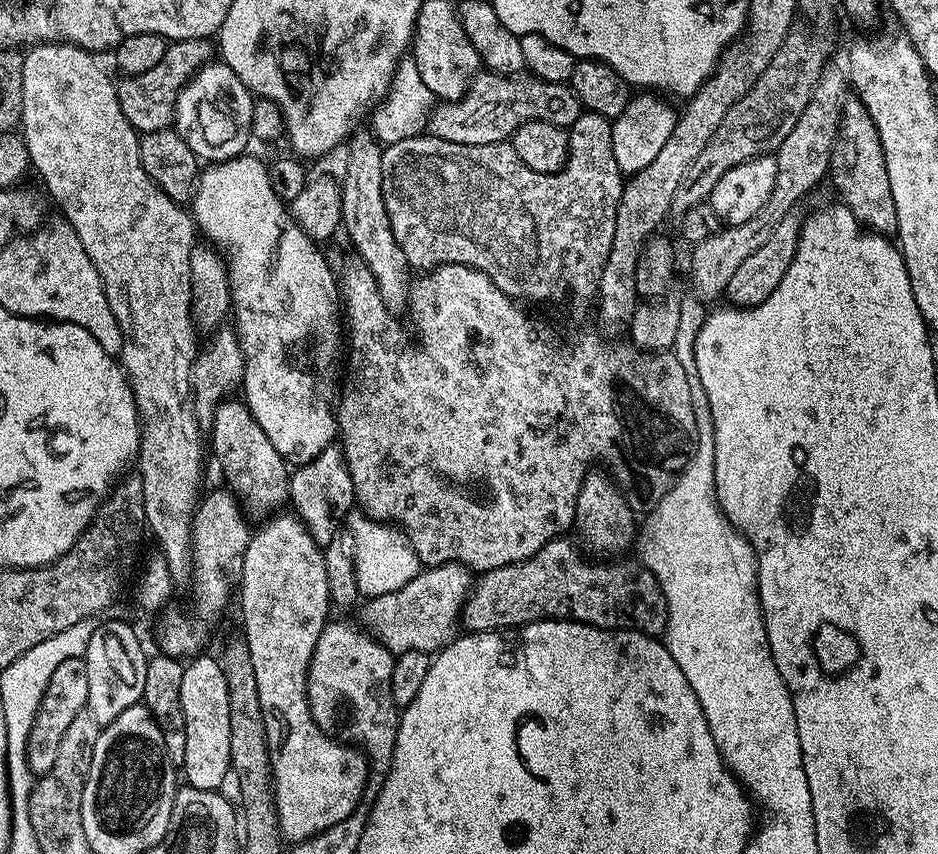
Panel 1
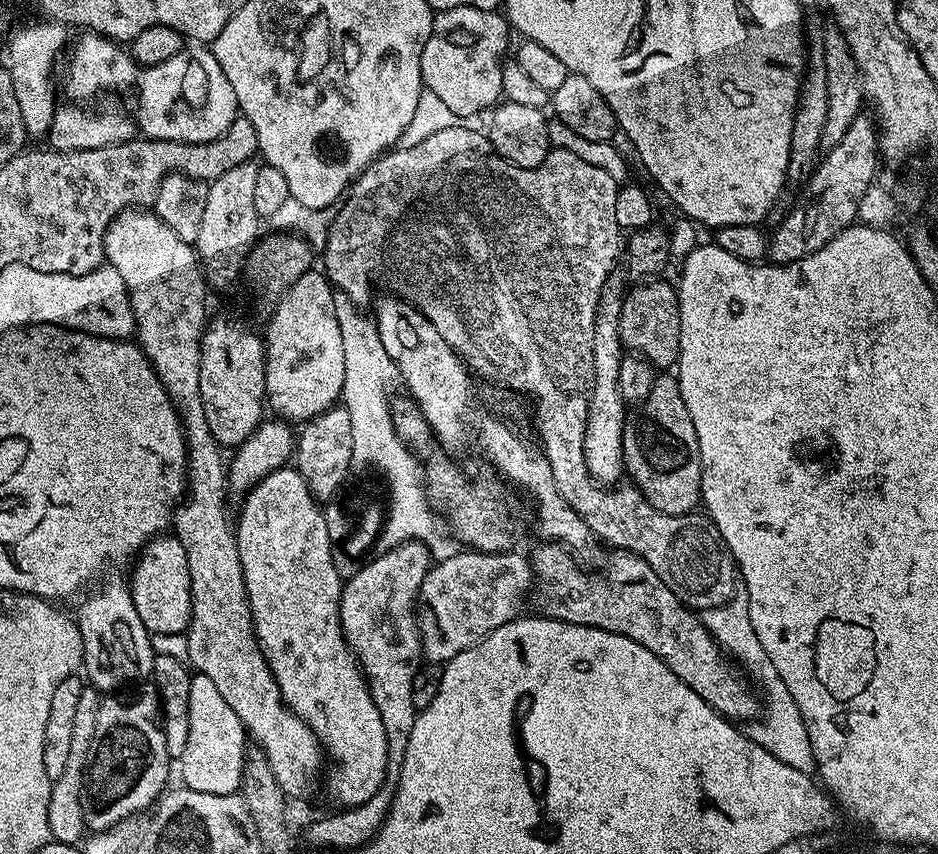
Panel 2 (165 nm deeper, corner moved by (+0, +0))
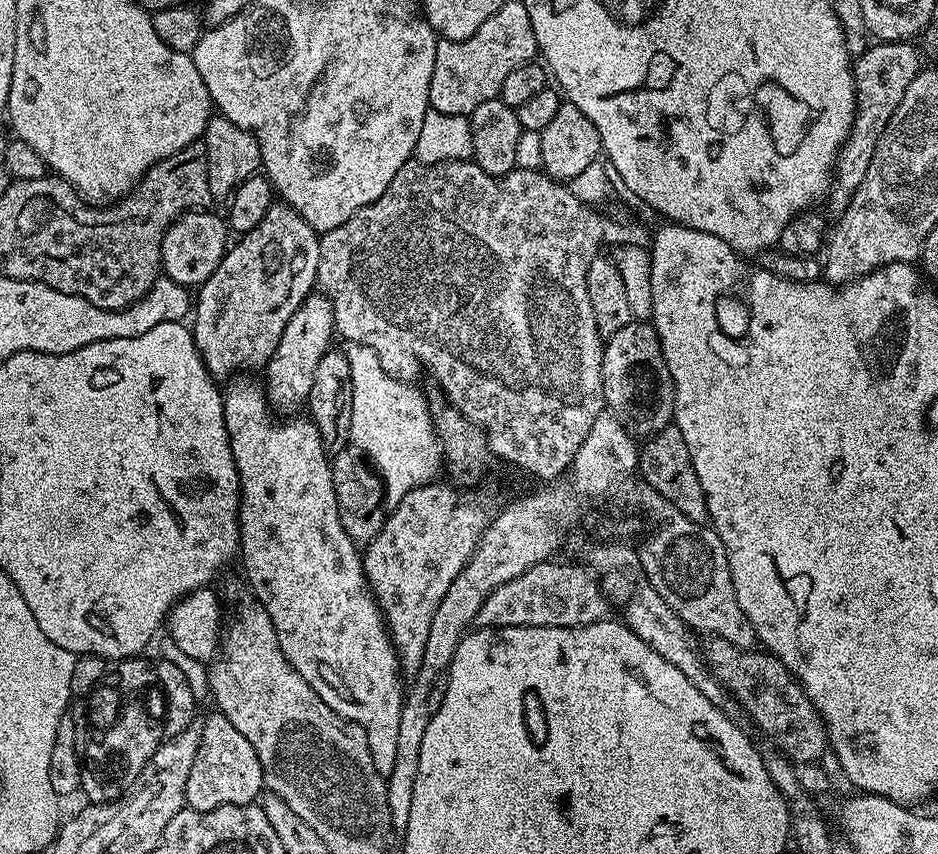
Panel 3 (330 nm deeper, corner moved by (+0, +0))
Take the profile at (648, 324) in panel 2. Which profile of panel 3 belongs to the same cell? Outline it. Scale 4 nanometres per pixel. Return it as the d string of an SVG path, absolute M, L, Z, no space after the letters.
M651 323L627 324L604 340L602 394L607 411L615 416L633 437L650 437L673 423L676 414L676 391L660 349L660 339Z

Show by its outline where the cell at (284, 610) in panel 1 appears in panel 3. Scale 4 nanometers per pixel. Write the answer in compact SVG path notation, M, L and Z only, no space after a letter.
M236 378L227 389L223 389L224 397L224 421L226 422L226 434L230 437L232 457L236 463L236 473L240 476L240 547L239 559L244 559L244 576L247 587L253 596L262 602L266 614L270 614L270 622L274 622L274 630L278 634L278 642L282 646L282 654L298 670L306 682L342 718L362 726L366 730L366 742L370 748L370 758L374 760L374 770L382 777L387 778L390 770L394 770L394 757L398 742L398 718L402 714L402 702L404 701L405 689L400 688L402 681L400 663L396 658L396 652L391 641L388 639L388 631L384 617L380 614L380 608L376 605L376 597L368 589L368 581L364 579L364 561L361 549L356 549L354 541L348 537L349 529L340 521L338 498L334 494L334 478L332 477L332 465L329 453L324 447L322 438L316 429L316 423L304 414L296 414L291 418L281 418L273 413L268 405L268 397L261 385L252 381L252 378Z

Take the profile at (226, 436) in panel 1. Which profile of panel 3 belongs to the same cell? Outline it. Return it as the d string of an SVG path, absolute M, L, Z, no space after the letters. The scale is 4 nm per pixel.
M273 202L266 210L266 218L262 218L262 222L258 222L258 226L254 226L254 230L243 233L237 240L240 241L237 244L235 241L224 253L222 262L218 262L218 270L214 270L214 274L210 274L210 278L205 284L200 285L194 296L194 317L196 316L196 321L191 321L190 331L196 343L198 354L206 366L206 370L213 378L221 378L220 376L232 378L237 374L252 374L255 368L257 370L263 369L267 365L268 359L274 354L274 350L278 350L278 338L282 338L282 330L286 330L286 322L290 322L294 310L298 310L298 306L302 306L305 298L311 296L317 287L316 271L320 257L320 236L290 205L283 202Z

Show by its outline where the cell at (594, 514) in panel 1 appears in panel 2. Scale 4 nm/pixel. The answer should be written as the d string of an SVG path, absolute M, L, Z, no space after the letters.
M616 278L609 279L600 295L600 305L594 322L594 382L590 394L590 410L586 418L586 438L584 439L586 470L597 484L605 486L615 485L626 472L624 466L626 405L618 390L618 370L622 359L622 345L618 334L621 303L622 288L620 292L619 282Z

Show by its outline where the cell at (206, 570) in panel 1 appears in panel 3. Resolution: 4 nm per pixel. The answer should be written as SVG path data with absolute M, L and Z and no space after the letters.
M319 290L313 291L302 306L294 310L290 322L286 322L286 330L282 330L282 338L278 338L278 350L274 350L262 372L262 387L273 413L296 414L307 405L318 362L333 347L335 326L332 303Z

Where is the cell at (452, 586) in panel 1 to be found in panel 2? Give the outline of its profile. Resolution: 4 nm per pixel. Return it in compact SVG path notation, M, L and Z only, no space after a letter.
M463 550L440 563L433 563L416 595L416 627L420 629L420 651L425 661L443 665L462 650L485 640L498 626L506 626L525 611L532 591L532 565L527 555L507 552L478 552Z

